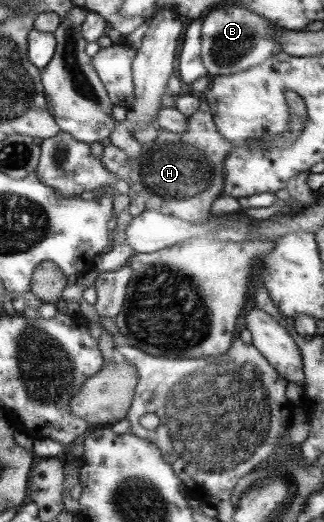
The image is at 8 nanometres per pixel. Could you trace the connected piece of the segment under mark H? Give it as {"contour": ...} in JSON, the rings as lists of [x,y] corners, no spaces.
{"contour":[[[198,96],[198,109],[186,119],[186,129],[180,133],[171,133],[164,129],[157,130],[157,137],[149,143],[141,145],[140,155],[136,160],[129,160],[129,157],[124,151],[115,148],[112,143],[103,148],[99,160],[106,168],[107,172],[115,177],[115,181],[122,180],[128,185],[128,208],[116,215],[116,227],[110,232],[111,250],[108,253],[100,253],[95,256],[93,260],[93,274],[102,272],[112,272],[118,270],[122,266],[127,265],[127,260],[133,255],[130,251],[130,246],[126,243],[126,236],[124,230],[126,226],[143,211],[154,210],[158,213],[178,218],[182,221],[189,221],[190,223],[204,222],[210,217],[210,204],[214,202],[216,197],[222,195],[223,190],[223,163],[225,157],[231,154],[233,150],[232,143],[224,140],[218,131],[215,129],[214,122],[212,122],[212,115],[206,99]]]}

